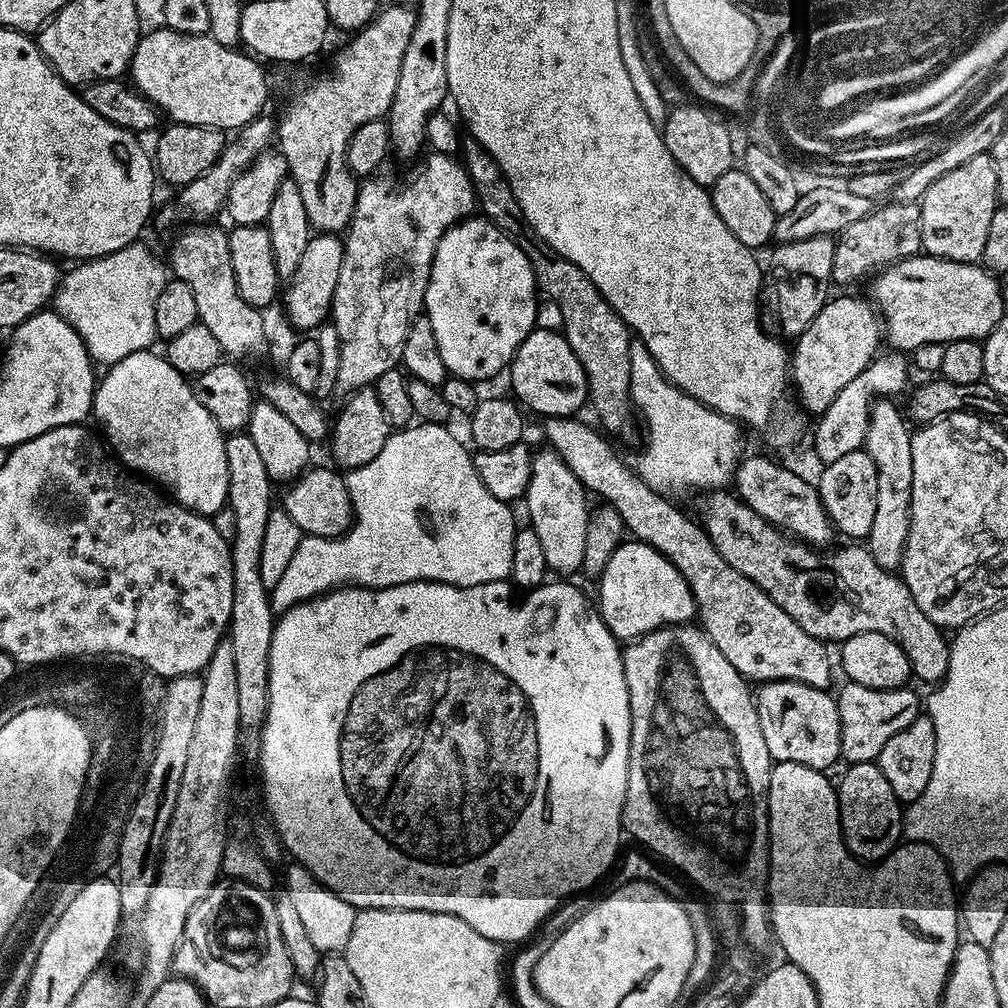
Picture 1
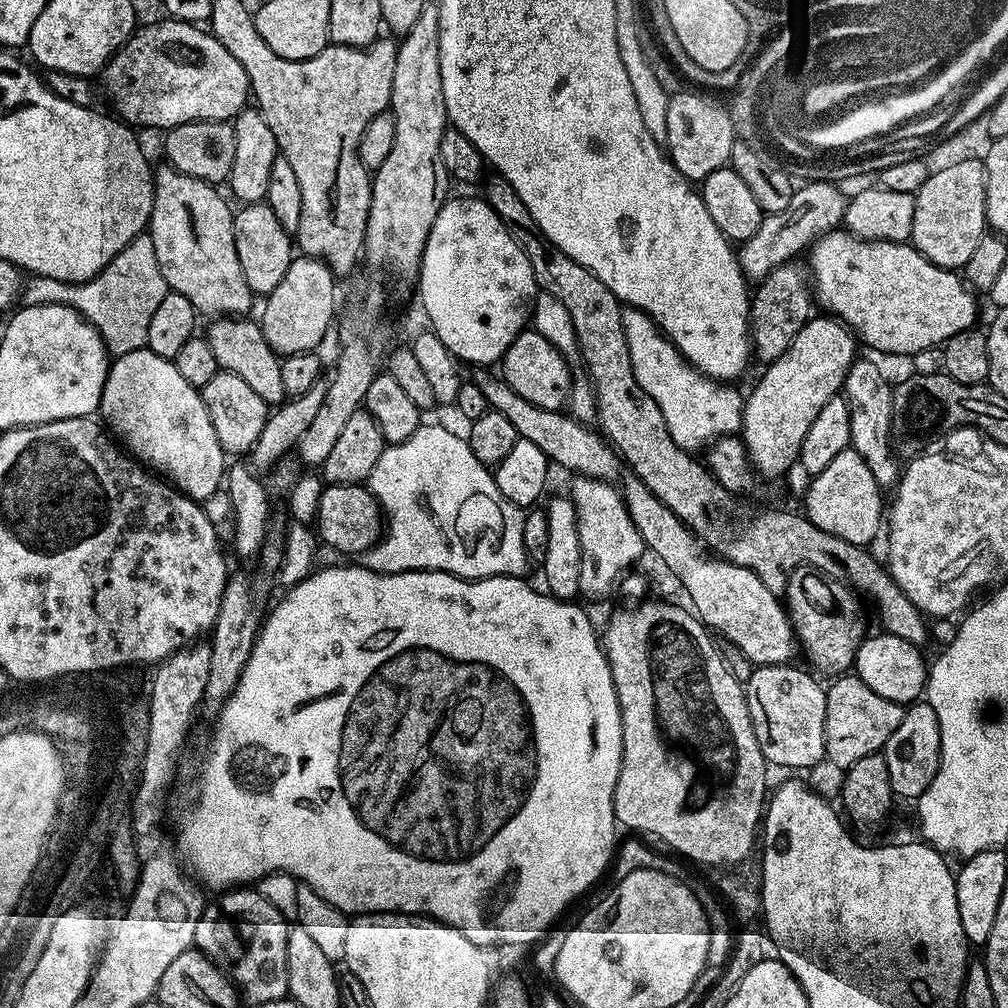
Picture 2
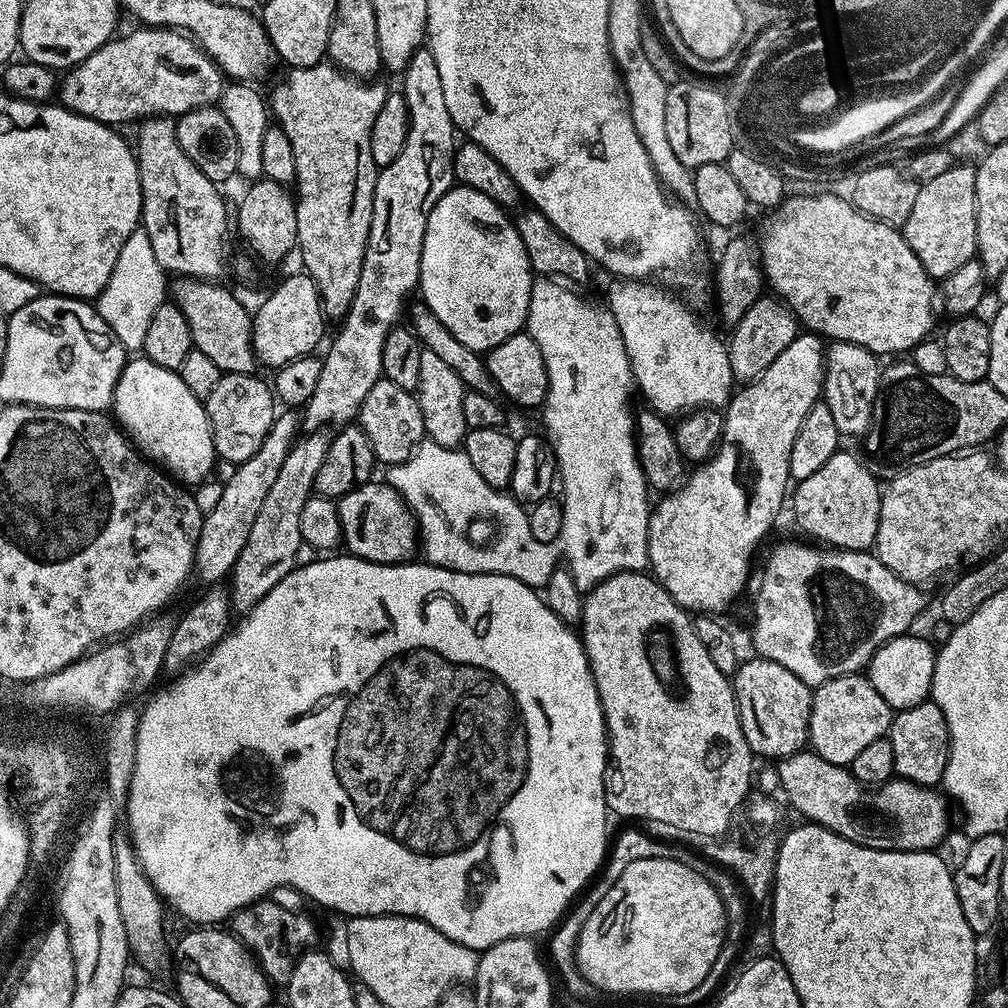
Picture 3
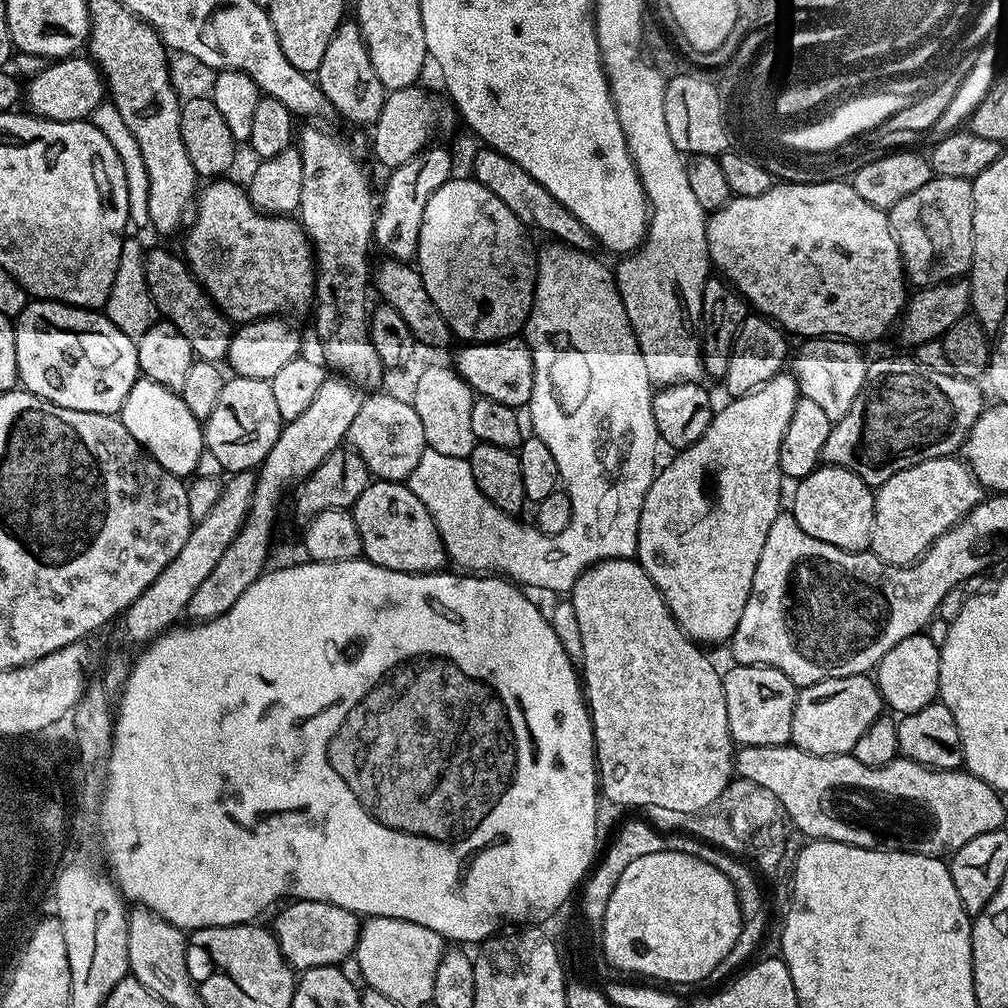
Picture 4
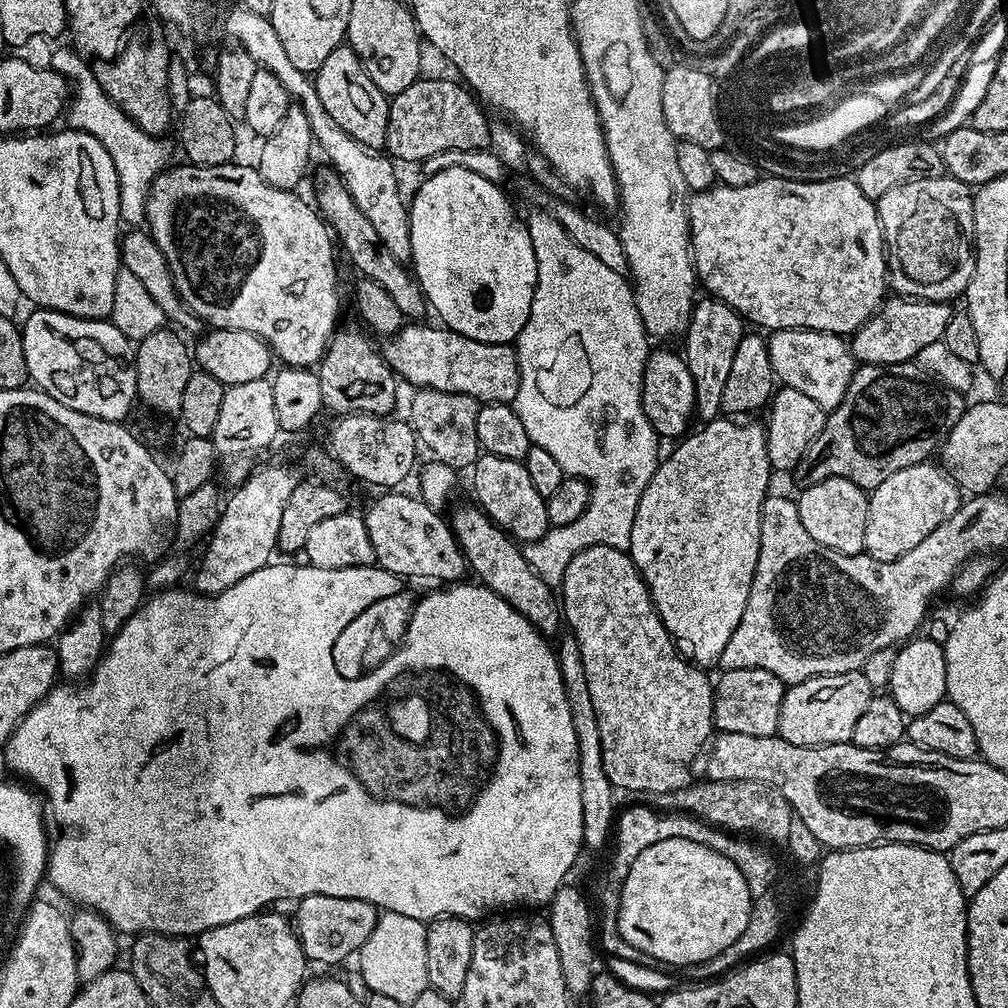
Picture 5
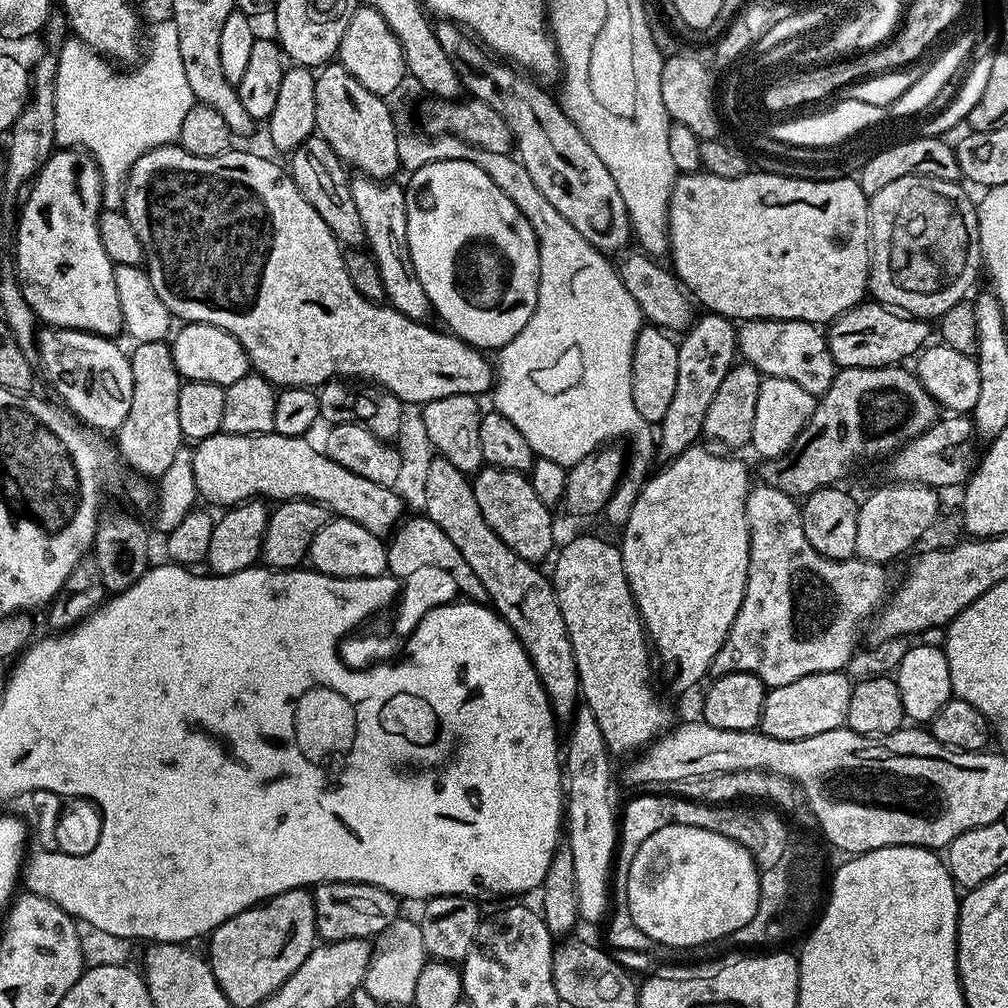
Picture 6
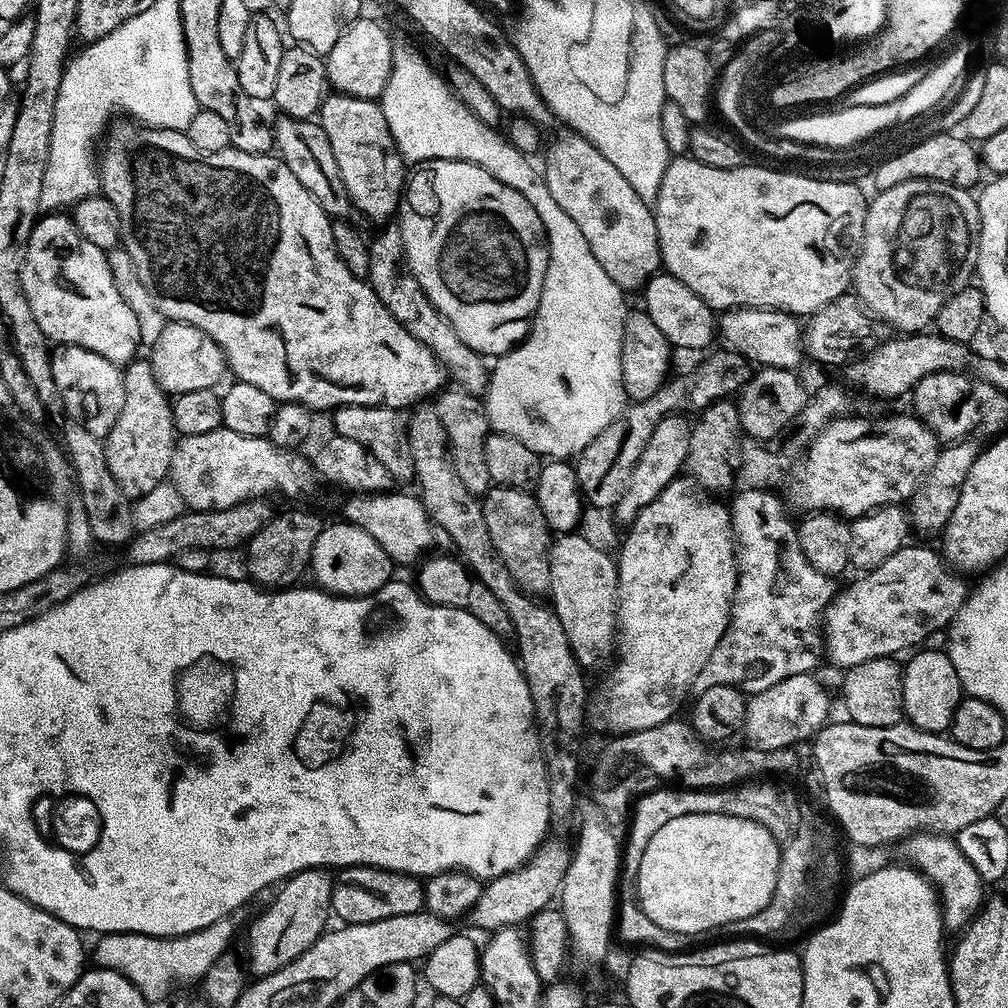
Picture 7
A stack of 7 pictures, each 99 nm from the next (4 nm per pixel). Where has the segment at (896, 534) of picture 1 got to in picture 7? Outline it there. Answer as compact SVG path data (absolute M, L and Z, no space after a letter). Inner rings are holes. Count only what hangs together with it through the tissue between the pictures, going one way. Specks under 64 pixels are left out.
M729 308L721 311L718 316L718 336L725 340L727 347L733 352L741 352L742 355L756 366L765 368L787 368L789 370L799 369L800 359L805 359L806 353L803 349L804 338L802 335L802 324L795 316L788 312L779 312L769 308Z

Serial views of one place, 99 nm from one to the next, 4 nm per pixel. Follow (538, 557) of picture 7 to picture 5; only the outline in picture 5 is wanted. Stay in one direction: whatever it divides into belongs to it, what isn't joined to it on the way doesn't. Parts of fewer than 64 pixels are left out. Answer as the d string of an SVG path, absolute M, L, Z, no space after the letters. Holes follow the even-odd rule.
M484 452L473 462L472 492L475 503L504 532L521 545L533 544L548 533L550 527L546 514L546 498L534 490L534 482L522 460L498 458L498 454Z

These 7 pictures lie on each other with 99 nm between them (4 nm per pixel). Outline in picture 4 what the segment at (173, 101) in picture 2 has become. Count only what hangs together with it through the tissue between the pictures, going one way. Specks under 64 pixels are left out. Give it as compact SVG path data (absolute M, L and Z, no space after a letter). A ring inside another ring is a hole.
M73 54L49 64L52 65L26 84L27 111L43 120L88 120L92 111L106 100L106 85L99 68L84 54Z

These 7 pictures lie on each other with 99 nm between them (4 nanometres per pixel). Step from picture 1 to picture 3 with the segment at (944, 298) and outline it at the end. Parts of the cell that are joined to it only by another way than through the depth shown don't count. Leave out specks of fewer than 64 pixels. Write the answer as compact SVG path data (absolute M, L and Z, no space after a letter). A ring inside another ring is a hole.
M828 190L821 192L824 192L821 196L789 195L778 208L773 208L767 213L768 221L764 224L764 240L762 239L760 253L760 267L764 269L767 287L788 305L797 321L807 331L815 332L821 338L827 338L832 342L845 340L848 344L857 344L865 348L867 352L875 352L880 358L892 356L895 352L911 353L915 344L927 340L933 335L932 327L936 324L936 308L938 312L937 281L928 275L922 262L918 262L918 254L914 254L914 250L910 250L910 246L904 240L903 231L899 227L884 224L881 220L872 220L865 212L858 211L853 206L851 199L844 197L843 200L840 196L831 196Z

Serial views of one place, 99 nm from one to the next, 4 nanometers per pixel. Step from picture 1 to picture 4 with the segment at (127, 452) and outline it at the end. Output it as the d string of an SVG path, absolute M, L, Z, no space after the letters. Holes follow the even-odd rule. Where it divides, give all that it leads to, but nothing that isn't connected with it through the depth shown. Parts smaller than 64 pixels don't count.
M138 378L130 394L126 394L126 402L120 407L118 415L126 430L130 430L141 448L156 459L158 466L181 478L191 477L195 473L198 458L202 458L206 450L204 430L202 421L190 414L179 392L172 392L153 380Z

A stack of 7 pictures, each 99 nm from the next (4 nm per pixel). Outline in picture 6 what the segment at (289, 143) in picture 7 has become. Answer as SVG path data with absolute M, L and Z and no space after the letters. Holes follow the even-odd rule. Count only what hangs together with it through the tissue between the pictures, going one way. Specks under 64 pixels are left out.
M318 134L308 137L305 144L291 153L292 168L290 175L298 190L318 210L318 218L330 226L337 240L344 246L360 246L365 243L362 218L358 218L358 206L354 206L354 198L350 198L349 169L340 155L332 149ZM352 244L352 245L348 245Z

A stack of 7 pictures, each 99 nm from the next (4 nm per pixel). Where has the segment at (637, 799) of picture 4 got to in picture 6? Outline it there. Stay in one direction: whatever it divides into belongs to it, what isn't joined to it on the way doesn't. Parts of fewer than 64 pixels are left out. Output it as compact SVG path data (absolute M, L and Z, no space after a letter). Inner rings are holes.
M576 536L559 552L560 549L555 553L556 565L550 571L550 579L561 606L566 630L569 631L570 646L573 647L574 662L577 663L577 674L580 676L579 695L594 718L598 718L602 738L606 738L606 746L613 757L639 753L657 736L673 727L674 719L671 710L656 697L656 688L652 685L650 641L626 578L622 554L613 541L611 544L600 536Z

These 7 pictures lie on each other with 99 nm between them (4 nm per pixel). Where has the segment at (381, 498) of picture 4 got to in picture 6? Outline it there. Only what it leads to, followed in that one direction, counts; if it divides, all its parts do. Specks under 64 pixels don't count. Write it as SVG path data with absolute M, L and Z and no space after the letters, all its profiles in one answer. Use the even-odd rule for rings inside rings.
M423 514L411 516L409 515L393 531L387 541L388 572L397 578L403 578L426 566L442 567L457 582L459 591L464 596L465 594L468 595L465 597L469 601L487 601L486 586L482 586L482 582L478 582L478 574L474 574L474 570L470 570L470 565L466 563L466 558L462 558L458 546L454 546L454 542L450 542L450 538L446 538L446 534L442 534L442 530L438 530L438 526L434 526L434 522L430 517Z

